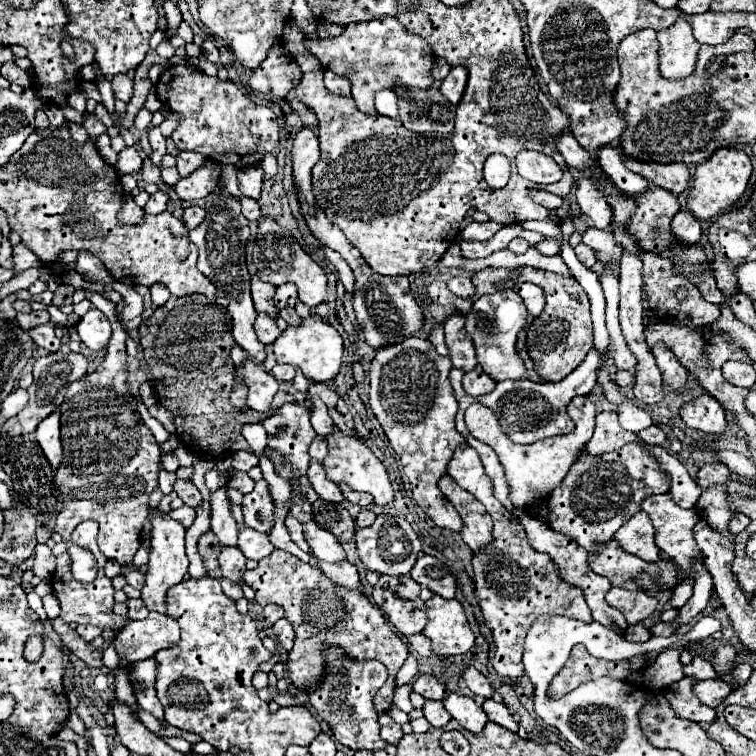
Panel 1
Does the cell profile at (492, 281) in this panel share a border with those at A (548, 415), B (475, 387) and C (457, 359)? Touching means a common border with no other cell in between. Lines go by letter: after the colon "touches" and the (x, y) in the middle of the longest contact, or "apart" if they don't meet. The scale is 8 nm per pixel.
A: touches (572, 371)
B: apart
C: touches (458, 312)

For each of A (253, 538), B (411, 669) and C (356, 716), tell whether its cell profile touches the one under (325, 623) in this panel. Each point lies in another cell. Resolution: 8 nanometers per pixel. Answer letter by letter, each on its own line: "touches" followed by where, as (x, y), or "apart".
A: touches (267, 556)
B: touches (399, 668)
C: touches (352, 659)

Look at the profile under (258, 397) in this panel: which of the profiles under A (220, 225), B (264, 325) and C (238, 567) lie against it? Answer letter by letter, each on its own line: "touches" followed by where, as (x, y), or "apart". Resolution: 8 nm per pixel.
A: touches (253, 360)
B: apart
C: apart

